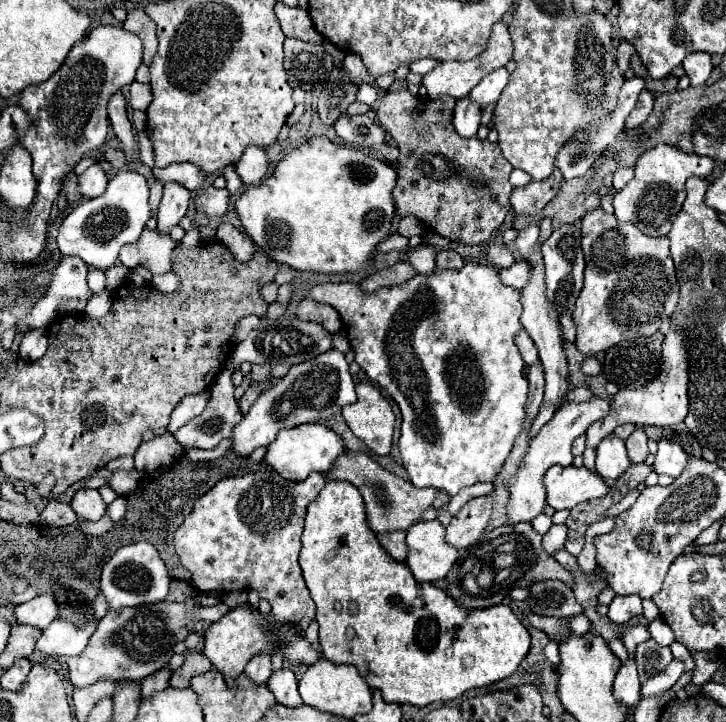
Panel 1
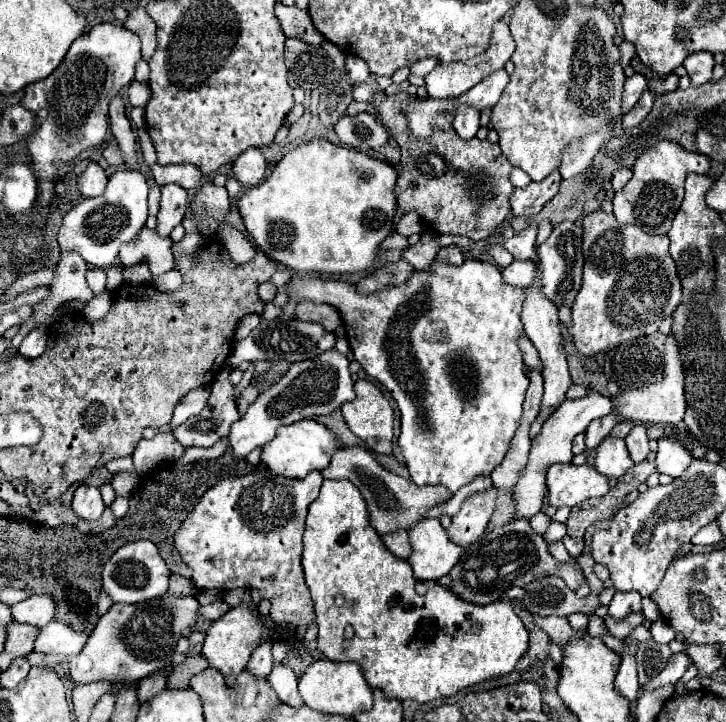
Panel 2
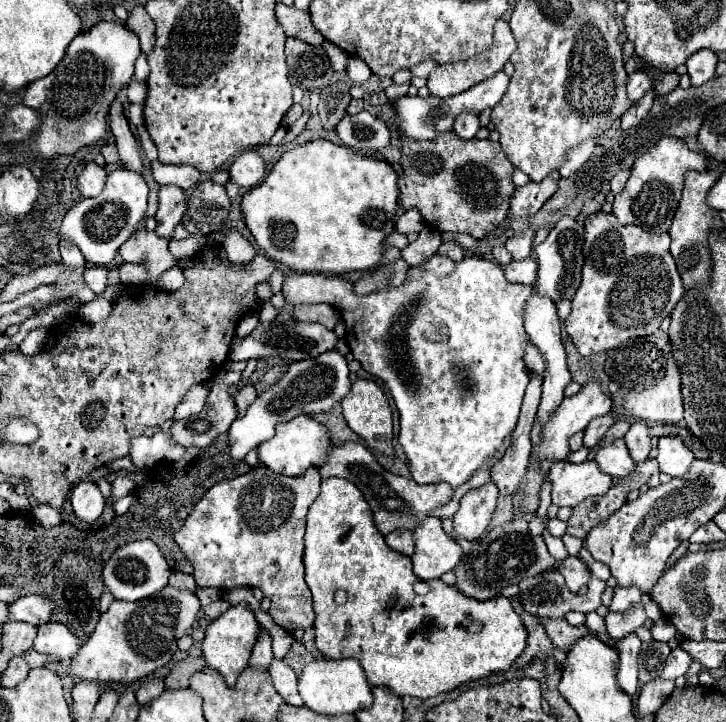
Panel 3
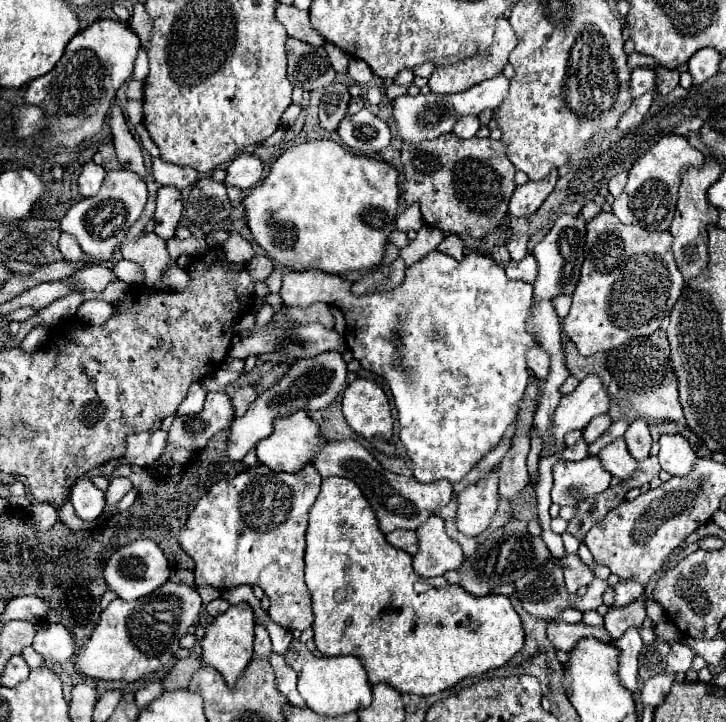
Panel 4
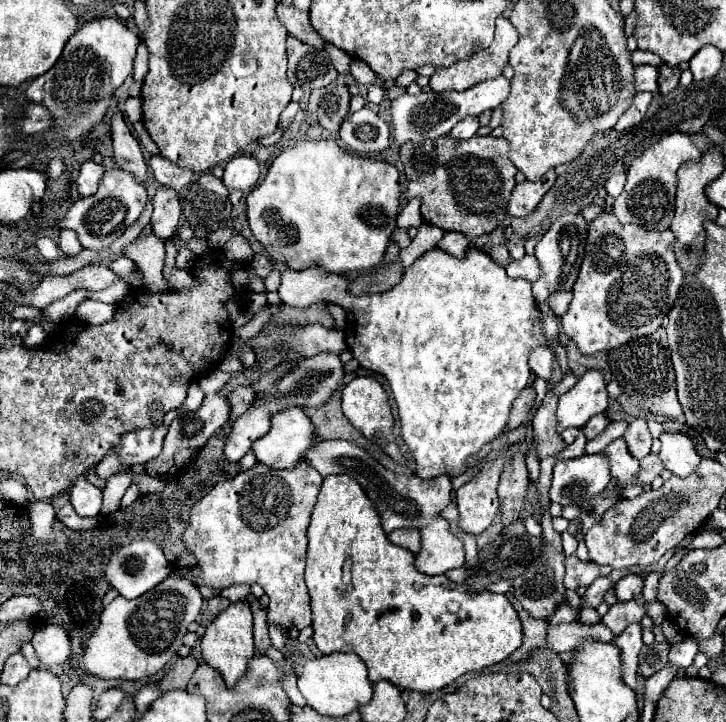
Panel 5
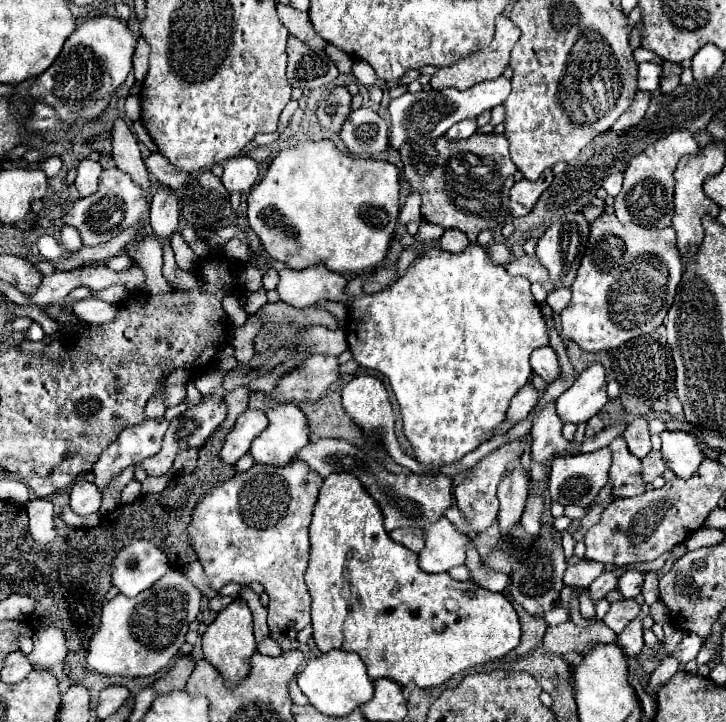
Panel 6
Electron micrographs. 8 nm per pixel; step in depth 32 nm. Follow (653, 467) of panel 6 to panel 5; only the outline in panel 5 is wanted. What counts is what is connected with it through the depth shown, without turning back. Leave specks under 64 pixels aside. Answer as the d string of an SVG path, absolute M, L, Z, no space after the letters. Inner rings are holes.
M648 454L644 458L644 462L640 462L640 472L638 472L638 480L642 484L650 484L656 476L660 476L660 472L664 470L662 462L660 462L660 456L658 454Z

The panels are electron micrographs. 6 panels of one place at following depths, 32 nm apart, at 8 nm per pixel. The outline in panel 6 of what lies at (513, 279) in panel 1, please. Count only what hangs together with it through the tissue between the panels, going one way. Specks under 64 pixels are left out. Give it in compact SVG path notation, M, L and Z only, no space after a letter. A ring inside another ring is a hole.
M536 256L516 258L506 266L506 270L510 276L524 276L530 282L544 284L546 290L552 290L552 280L548 280L548 272L544 272L544 266L536 260Z

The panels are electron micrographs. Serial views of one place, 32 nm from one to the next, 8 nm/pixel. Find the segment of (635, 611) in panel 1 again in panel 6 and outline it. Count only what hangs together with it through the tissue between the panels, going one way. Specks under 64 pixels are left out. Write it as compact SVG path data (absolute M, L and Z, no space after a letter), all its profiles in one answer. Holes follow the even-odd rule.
M626 570L622 576L620 576L620 582L618 582L618 590L624 594L624 598L636 598L640 594L640 588L644 584L644 574L642 570Z

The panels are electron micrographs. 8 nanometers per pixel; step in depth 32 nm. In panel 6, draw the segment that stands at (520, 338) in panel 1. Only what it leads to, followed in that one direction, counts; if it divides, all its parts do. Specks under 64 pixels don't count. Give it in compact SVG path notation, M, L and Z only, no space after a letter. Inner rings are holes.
M542 346L542 348L536 348L530 356L530 364L534 368L534 372L546 382L554 382L558 376L560 376L560 362L558 362L558 356L556 352L552 350L552 346Z

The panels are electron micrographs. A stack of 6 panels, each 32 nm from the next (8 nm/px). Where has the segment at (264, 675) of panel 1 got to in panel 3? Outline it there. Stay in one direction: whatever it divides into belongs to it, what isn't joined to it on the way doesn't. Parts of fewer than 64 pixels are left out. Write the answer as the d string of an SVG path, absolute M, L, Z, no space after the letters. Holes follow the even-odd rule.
M260 632L258 640L254 644L254 652L250 658L250 666L258 666L258 668L268 668L272 662L272 648L270 648L270 636L268 632Z

